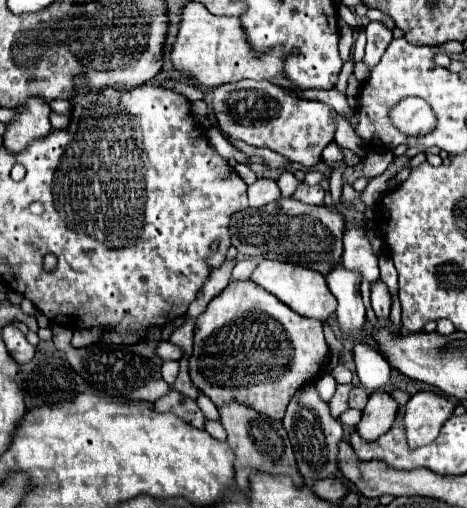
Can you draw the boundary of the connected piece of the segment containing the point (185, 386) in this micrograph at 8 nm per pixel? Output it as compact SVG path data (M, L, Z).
M184 356L180 360L180 374L178 374L176 384L172 388L178 390L178 392L182 392L184 396L190 396L190 398L196 398L198 396L198 388L192 384L190 374L188 374L188 356Z

